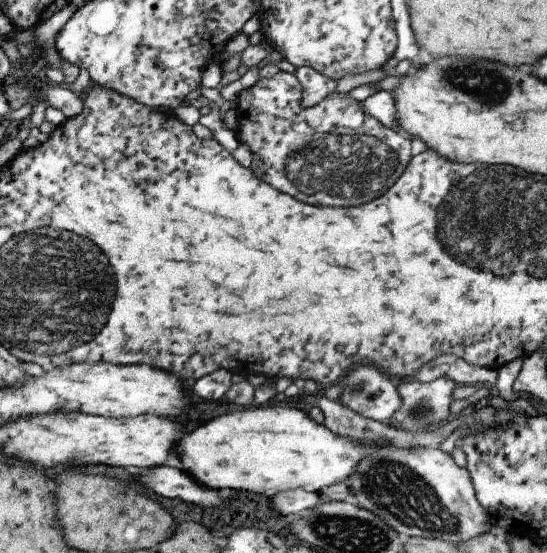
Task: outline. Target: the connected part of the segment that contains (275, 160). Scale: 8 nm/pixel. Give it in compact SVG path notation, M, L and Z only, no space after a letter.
M279 70L272 78L261 78L252 87L241 90L236 99L237 127L234 134L240 144L250 146L253 160L249 166L266 184L314 206L360 206L380 198L404 174L412 156L410 138L400 130L384 126L369 115L362 103L350 93L334 91L314 106L302 104L303 86L296 73Z

